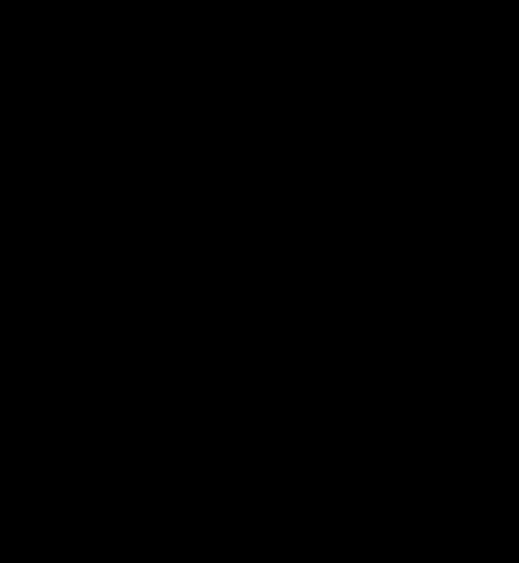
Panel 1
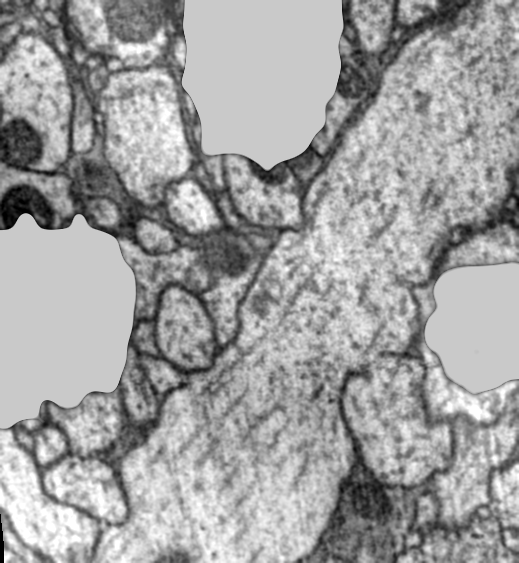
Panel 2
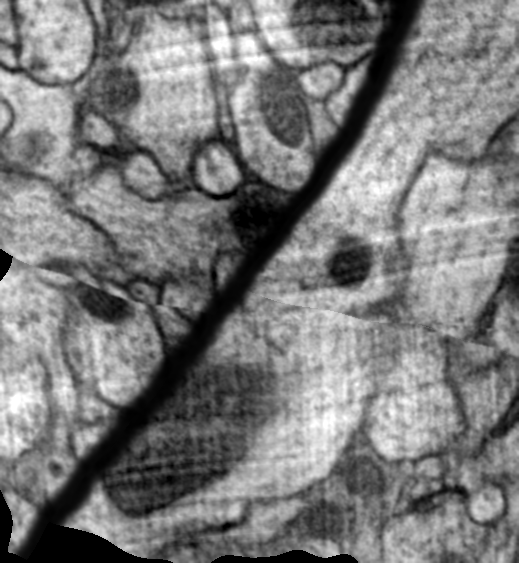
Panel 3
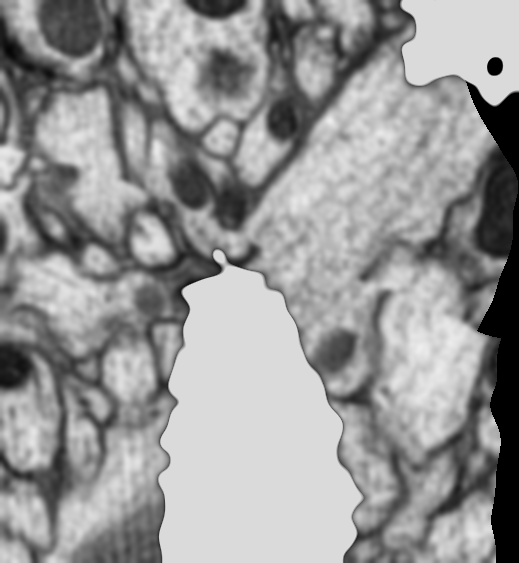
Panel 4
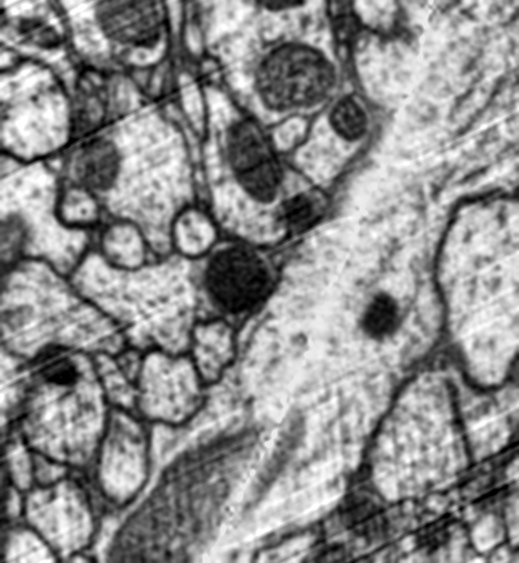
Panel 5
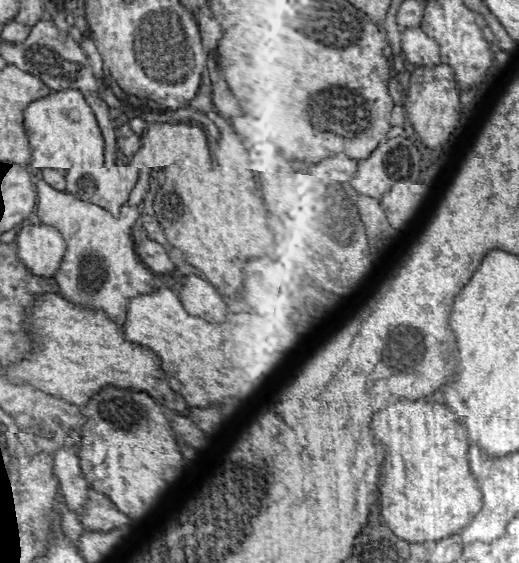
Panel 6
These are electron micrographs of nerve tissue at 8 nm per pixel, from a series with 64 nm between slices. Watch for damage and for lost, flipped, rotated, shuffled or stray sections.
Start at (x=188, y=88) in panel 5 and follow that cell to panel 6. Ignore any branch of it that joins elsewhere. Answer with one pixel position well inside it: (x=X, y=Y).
(x=231, y=156)

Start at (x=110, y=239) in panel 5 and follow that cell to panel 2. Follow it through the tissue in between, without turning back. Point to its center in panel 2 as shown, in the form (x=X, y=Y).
(x=156, y=239)

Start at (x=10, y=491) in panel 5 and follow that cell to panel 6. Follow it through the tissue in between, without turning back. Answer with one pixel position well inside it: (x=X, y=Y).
(x=72, y=526)

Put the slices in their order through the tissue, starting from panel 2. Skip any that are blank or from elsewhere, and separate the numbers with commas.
2, 4, 6, 3, 5

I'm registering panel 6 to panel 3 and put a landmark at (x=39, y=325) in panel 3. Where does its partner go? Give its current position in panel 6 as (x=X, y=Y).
(x=56, y=439)

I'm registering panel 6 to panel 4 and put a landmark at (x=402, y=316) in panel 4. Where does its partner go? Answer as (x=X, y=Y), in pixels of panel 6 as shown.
(x=476, y=317)

